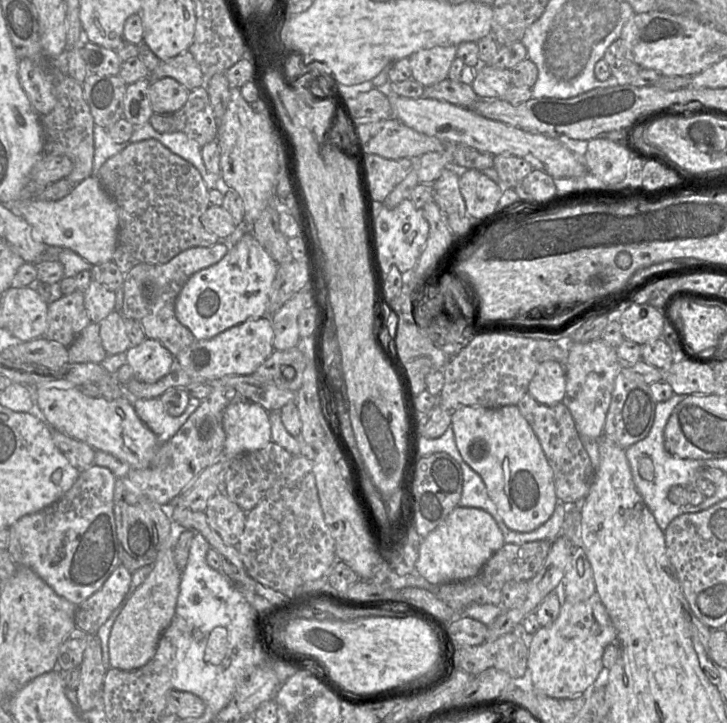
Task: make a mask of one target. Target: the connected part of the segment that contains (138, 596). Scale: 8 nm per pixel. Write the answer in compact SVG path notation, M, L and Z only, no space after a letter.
M174 548L162 549L145 581L122 603L113 623L108 642L110 667L123 671L136 670L153 658L160 636L175 615L180 580L181 571L175 562Z

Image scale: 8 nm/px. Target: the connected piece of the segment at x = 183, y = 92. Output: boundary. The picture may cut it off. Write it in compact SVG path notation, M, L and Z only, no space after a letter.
M165 77L151 81L149 98L154 114L167 114L181 109L190 91L173 78Z

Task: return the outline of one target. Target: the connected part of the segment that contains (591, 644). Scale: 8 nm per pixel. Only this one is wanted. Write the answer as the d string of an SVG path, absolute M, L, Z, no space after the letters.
M597 592L583 602L564 602L557 620L533 634L528 654L531 685L536 691L558 699L582 695L594 684L603 668L604 650L616 638L617 631Z

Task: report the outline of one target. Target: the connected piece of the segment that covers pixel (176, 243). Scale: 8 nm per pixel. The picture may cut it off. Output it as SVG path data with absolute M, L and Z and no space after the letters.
M155 139L128 145L100 167L97 177L118 207L119 229L113 261L124 274L139 264L165 264L192 247L211 247L220 238L207 231L201 216L209 208L209 188L200 172L187 160L171 152Z

